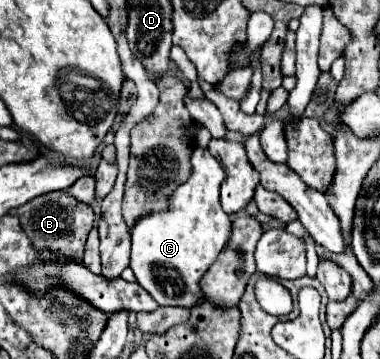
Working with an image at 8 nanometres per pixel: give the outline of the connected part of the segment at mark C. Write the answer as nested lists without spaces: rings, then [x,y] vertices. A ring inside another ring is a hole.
[[[196,147],[192,153],[192,169],[190,179],[170,197],[168,211],[144,215],[132,229],[130,267],[136,281],[158,305],[190,309],[202,301],[200,279],[230,237],[232,221],[220,207],[220,185],[224,181],[222,165],[208,149]]]

